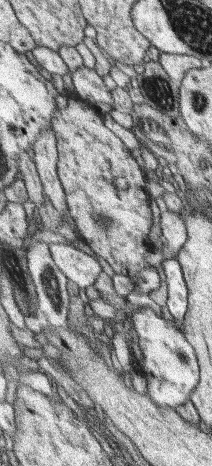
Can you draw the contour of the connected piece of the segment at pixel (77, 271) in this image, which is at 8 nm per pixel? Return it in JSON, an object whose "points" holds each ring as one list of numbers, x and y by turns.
{"points":[[52,243,51,249,58,266,78,284,81,293,88,286,96,286,105,271,98,258,86,254,74,245]]}

